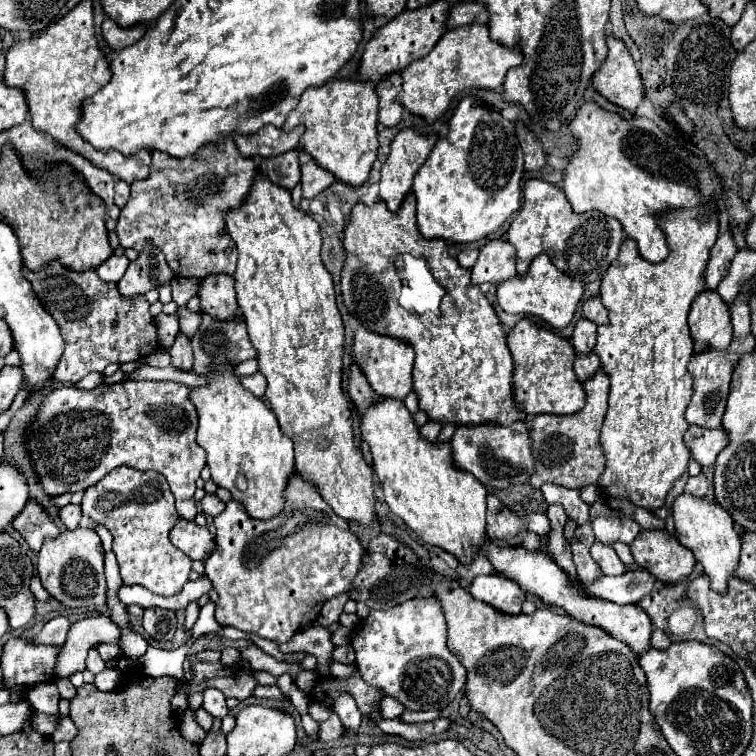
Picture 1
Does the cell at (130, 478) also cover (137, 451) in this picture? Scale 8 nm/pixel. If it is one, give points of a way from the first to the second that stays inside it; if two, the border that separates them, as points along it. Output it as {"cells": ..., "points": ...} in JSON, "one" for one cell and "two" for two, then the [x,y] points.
{"cells":"two","points":[[92,487],[110,473],[112,469],[121,466],[133,467],[140,471],[157,471],[166,477],[169,486]]}

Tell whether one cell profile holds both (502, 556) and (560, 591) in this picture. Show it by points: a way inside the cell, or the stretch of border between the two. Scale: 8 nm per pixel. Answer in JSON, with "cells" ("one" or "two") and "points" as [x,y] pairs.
{"cells":"one","points":[[519,558]]}

